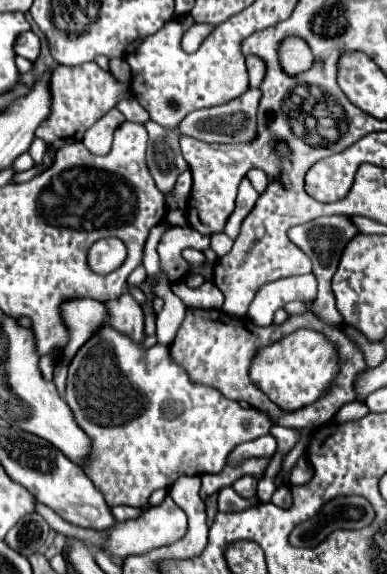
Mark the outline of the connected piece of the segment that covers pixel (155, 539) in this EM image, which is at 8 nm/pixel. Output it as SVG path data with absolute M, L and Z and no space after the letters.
M169 494L165 496L165 500L159 504L159 506L153 506L153 508L147 508L143 510L137 518L133 520L127 520L127 522L115 522L109 530L85 530L85 528L79 528L79 526L73 526L69 522L65 522L63 518L59 518L55 512L51 512L47 506L39 504L39 514L47 520L47 524L55 530L55 532L61 532L69 538L77 538L81 542L85 542L87 546L91 548L101 548L105 550L111 558L127 558L131 554L143 554L151 548L159 548L161 544L175 544L179 542L185 534L187 534L187 516L185 512L169 498Z

